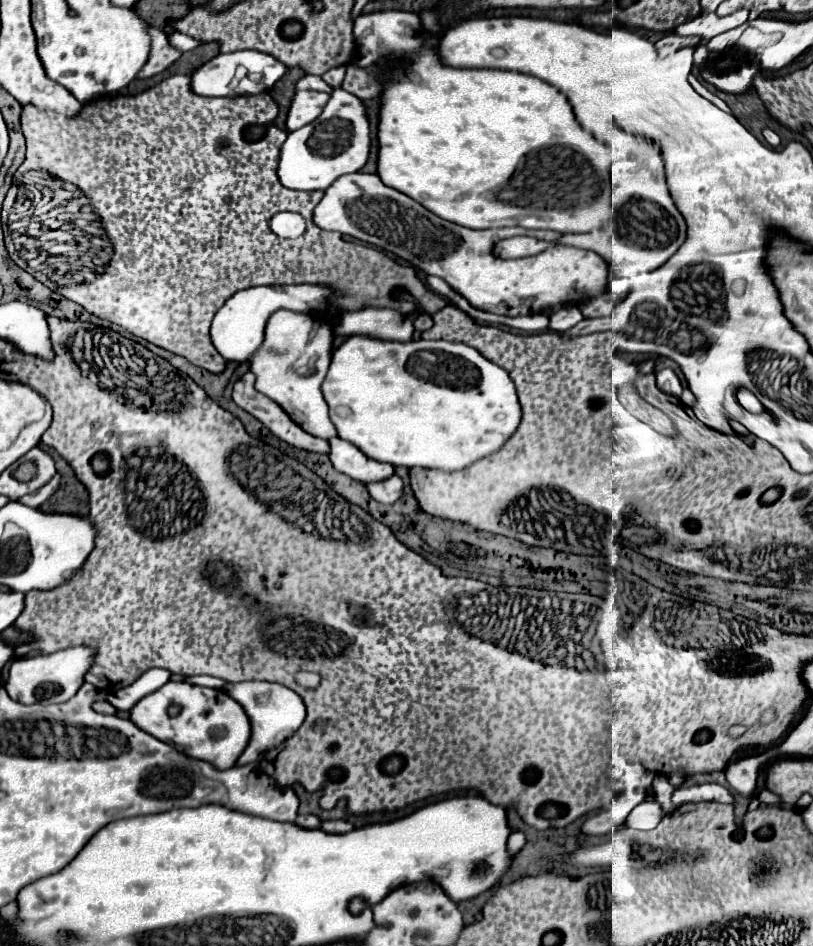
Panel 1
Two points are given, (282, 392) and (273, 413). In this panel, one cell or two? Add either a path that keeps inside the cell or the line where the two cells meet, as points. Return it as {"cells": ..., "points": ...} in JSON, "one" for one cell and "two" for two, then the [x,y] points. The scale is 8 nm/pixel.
{"cells":"two","points":[[249,372],[256,375],[256,389],[261,394],[267,395],[267,398],[279,403],[284,408],[284,411],[304,431],[316,437],[329,440]]}

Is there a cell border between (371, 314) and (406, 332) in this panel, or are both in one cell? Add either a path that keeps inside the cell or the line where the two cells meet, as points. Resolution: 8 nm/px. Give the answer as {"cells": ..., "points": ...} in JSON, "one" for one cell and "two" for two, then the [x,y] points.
{"cells":"one","points":[[396,332]]}

